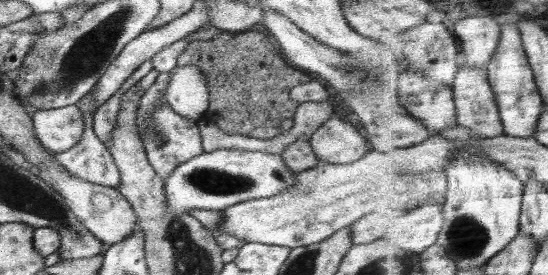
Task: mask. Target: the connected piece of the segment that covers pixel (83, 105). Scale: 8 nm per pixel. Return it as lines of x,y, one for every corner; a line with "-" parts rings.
92,90
79,102
84,121
80,142
66,152
52,153
51,156
54,156
54,161
70,175
92,184
116,189
120,185
120,174
112,160
111,152
93,130
95,110
92,109
94,101
91,92

